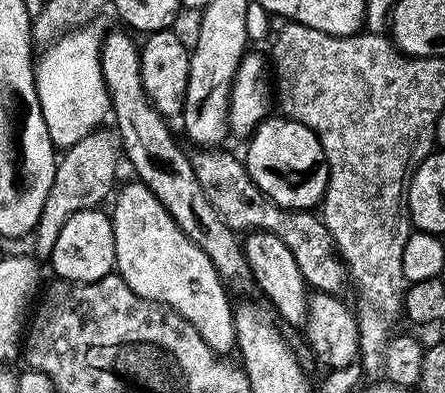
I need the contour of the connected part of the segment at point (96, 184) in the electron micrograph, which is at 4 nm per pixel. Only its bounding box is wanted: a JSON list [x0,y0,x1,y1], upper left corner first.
[33,131,121,260]

